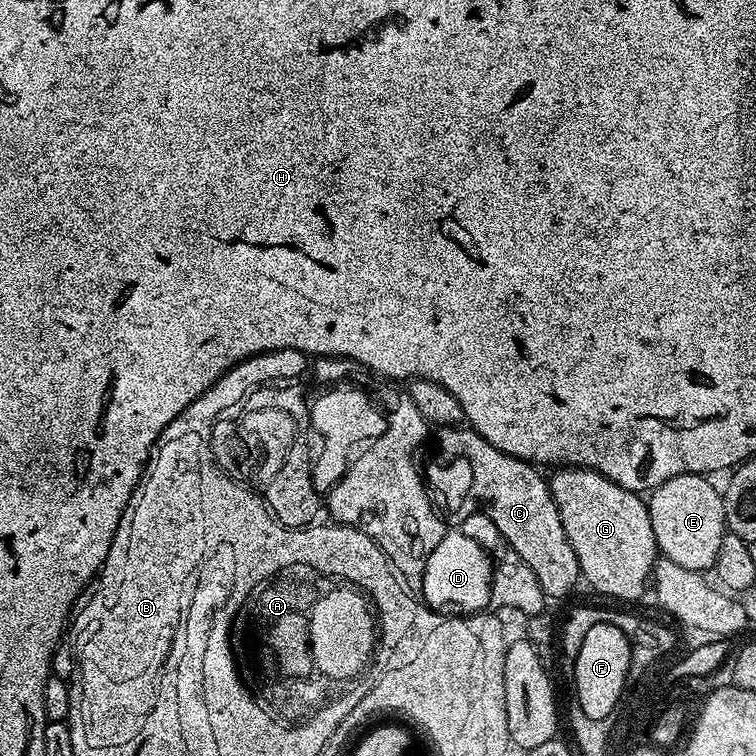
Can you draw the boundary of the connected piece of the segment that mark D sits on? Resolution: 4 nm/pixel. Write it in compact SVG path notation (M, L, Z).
M447 531L434 548L423 572L423 601L433 611L457 610L466 614L483 611L491 598L492 559L473 535Z

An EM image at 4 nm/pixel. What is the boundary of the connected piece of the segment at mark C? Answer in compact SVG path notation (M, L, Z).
M457 426L455 428L440 428L440 452L436 452L428 460L428 469L423 469L422 475L426 481L427 487L433 493L440 492L440 496L444 499L444 504L450 511L456 512L459 508L464 508L468 504L468 499L472 496L472 491L476 488L476 496L480 499L480 510L478 510L481 517L488 517L493 520L494 525L501 531L502 538L509 543L510 547L517 551L518 557L522 558L522 562L526 566L530 566L530 570L534 570L534 578L538 578L538 586L542 586L545 597L549 601L560 600L563 596L568 596L576 588L576 583L581 583L582 577L580 574L580 567L578 566L578 558L574 554L574 546L570 546L570 542L566 538L566 530L562 530L562 518L558 518L558 506L552 497L552 489L549 481L540 477L541 469L533 466L529 461L519 460L517 456L508 456L502 450L498 450L494 446L490 446L490 442L486 442L486 438L479 436L471 426Z

